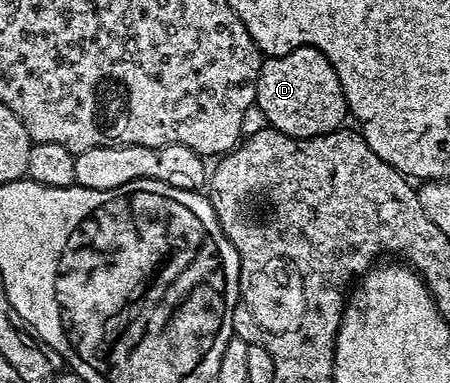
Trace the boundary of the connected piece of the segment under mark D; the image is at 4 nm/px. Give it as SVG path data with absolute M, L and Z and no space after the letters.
M297 47L297 51L289 51L289 55L267 57L257 79L255 104L261 107L270 128L290 137L316 137L332 133L335 129L344 128L346 121L343 120L348 120L349 117L341 79L337 79L337 71L333 71L333 63L329 63L329 59L325 59L325 55L313 47Z

